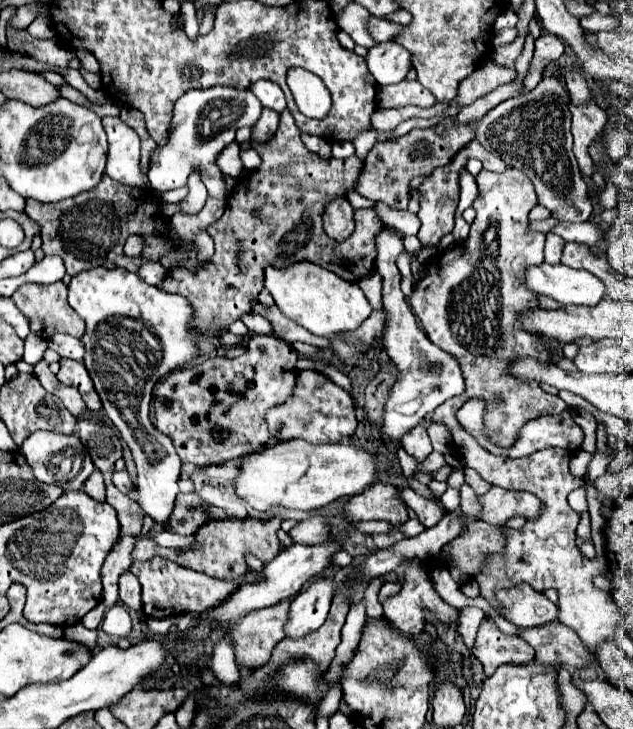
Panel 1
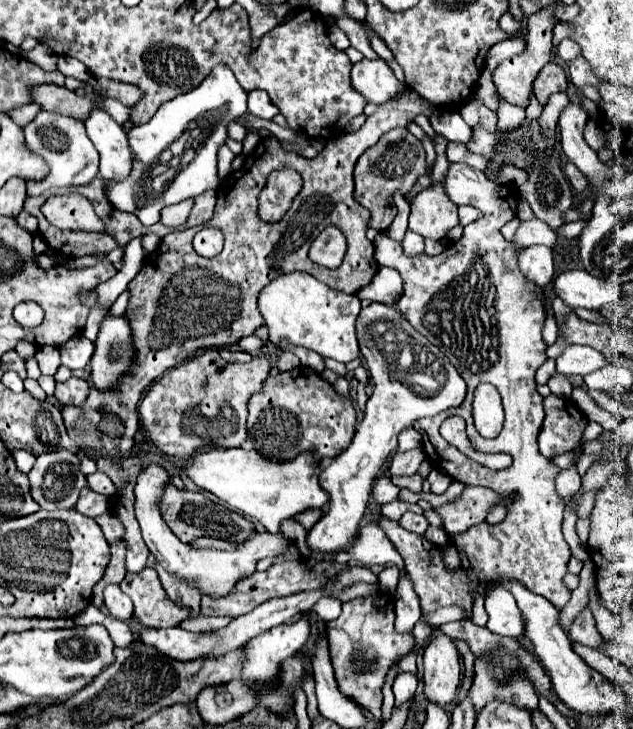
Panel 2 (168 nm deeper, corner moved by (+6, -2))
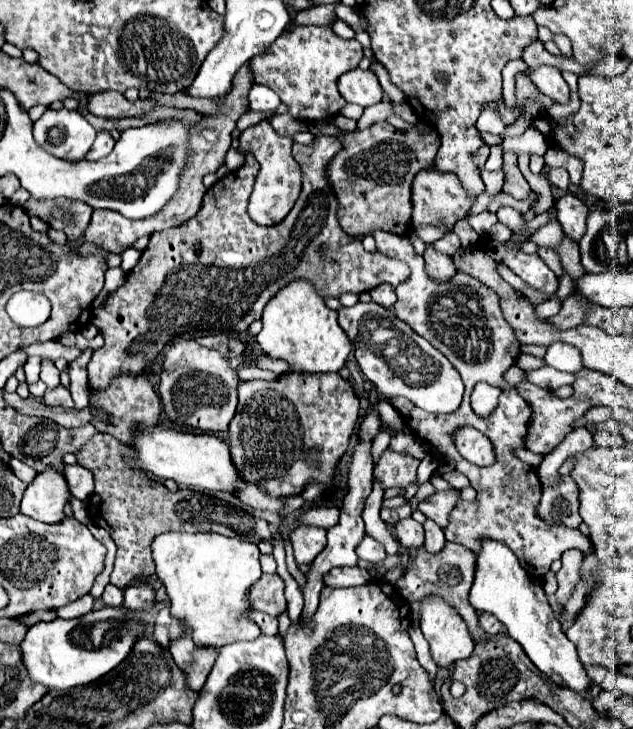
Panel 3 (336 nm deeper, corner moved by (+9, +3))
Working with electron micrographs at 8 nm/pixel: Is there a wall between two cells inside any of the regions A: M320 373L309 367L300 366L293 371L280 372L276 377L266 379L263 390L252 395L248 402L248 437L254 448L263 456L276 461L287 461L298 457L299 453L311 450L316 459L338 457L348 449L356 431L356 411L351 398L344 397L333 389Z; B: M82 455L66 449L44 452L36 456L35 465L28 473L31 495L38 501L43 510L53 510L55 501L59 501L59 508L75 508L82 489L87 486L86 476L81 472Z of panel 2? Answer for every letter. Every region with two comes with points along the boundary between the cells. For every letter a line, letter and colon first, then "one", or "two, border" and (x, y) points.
A: one
B: one

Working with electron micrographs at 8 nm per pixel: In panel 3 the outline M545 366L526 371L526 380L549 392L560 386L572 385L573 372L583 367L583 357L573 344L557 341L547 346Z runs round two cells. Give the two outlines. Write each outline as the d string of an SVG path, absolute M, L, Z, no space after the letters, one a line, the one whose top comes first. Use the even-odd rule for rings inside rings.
M561 341L547 346L544 360L546 365L562 372L573 373L581 370L583 367L583 357L581 357L580 351L573 344L567 344Z
M548 365L526 371L526 380L543 390L549 392L560 388L560 386L572 385L575 381L573 373L555 370Z

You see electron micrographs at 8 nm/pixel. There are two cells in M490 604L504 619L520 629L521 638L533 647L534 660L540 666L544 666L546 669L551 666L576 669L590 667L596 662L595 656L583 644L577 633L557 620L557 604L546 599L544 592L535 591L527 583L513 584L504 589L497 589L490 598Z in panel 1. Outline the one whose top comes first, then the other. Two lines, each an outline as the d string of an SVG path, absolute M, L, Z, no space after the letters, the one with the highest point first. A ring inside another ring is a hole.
M527 583L497 589L490 598L490 604L519 629L546 626L558 617L556 602L549 601L544 592L535 591Z
M558 620L528 630L520 628L519 633L535 650L536 663L546 669L551 666L586 668L596 662L595 656L577 633Z

